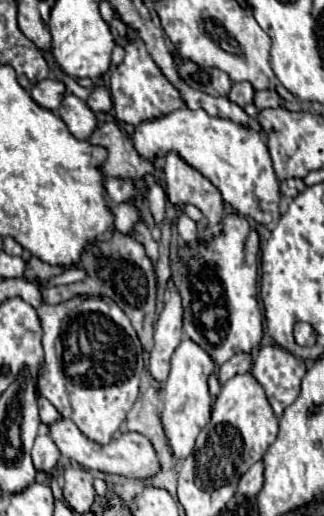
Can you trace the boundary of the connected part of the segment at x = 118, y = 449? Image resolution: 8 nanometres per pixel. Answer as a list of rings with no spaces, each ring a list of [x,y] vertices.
[[[59,419],[55,425],[49,427],[49,435],[53,437],[59,451],[65,457],[71,457],[79,465],[83,465],[87,469],[93,469],[93,471],[115,473],[115,475],[135,477],[135,479],[147,479],[147,477],[155,475],[157,469],[159,469],[153,445],[139,433],[121,433],[121,435],[115,435],[107,445],[97,445],[97,443],[91,443],[91,439],[87,439],[75,427],[75,423],[71,423],[71,419]]]

